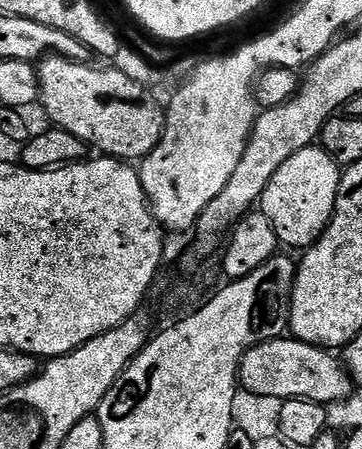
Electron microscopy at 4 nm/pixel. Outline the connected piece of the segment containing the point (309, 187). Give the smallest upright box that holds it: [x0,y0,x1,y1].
[260,147,342,251]

